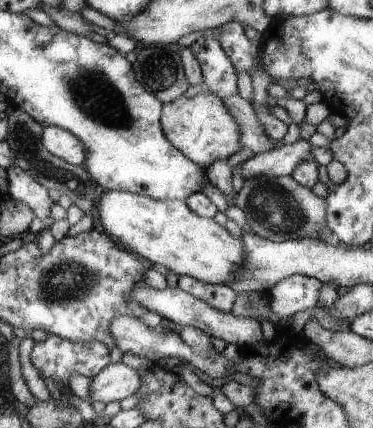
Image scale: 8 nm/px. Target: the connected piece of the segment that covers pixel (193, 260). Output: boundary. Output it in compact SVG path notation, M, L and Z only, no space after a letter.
M102 189L102 194L96 202L98 222L102 224L104 232L116 240L124 248L135 253L138 257L149 260L152 264L159 264L168 268L176 275L186 275L196 280L213 285L227 285L232 282L234 274L242 268L244 260L244 242L235 238L227 229L214 219L194 214L183 200L154 200L139 194L126 191Z

